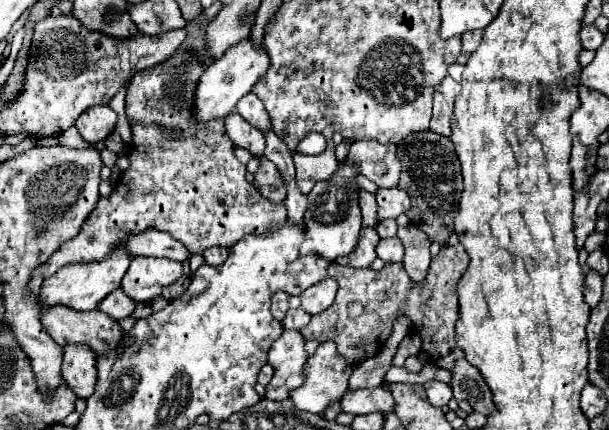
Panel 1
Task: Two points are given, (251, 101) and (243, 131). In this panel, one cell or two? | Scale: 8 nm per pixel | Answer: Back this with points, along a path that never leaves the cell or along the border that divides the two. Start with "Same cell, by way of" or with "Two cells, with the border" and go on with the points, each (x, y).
Two cells, with the border (236, 113), (240, 114), (247, 122), (249, 122), (249, 124), (251, 124), (251, 126), (258, 128), (258, 131), (264, 133)

